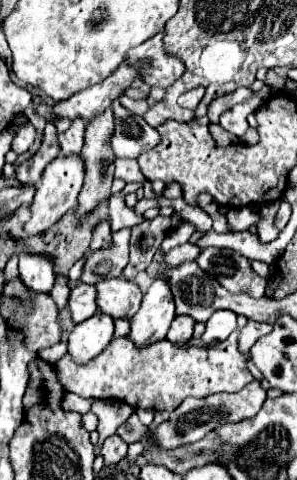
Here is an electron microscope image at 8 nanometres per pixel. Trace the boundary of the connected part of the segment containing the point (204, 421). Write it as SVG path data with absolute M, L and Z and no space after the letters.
M251 381L241 391L235 391L235 393L219 393L219 395L205 397L205 399L187 397L171 413L171 417L155 429L155 437L157 437L157 441L159 441L159 445L163 449L175 449L179 445L195 443L195 441L203 439L209 431L213 431L215 427L219 427L223 423L235 423L235 421L243 421L243 419L255 417L259 413L259 409L261 409L265 399L267 399L267 391L261 387L259 381Z

